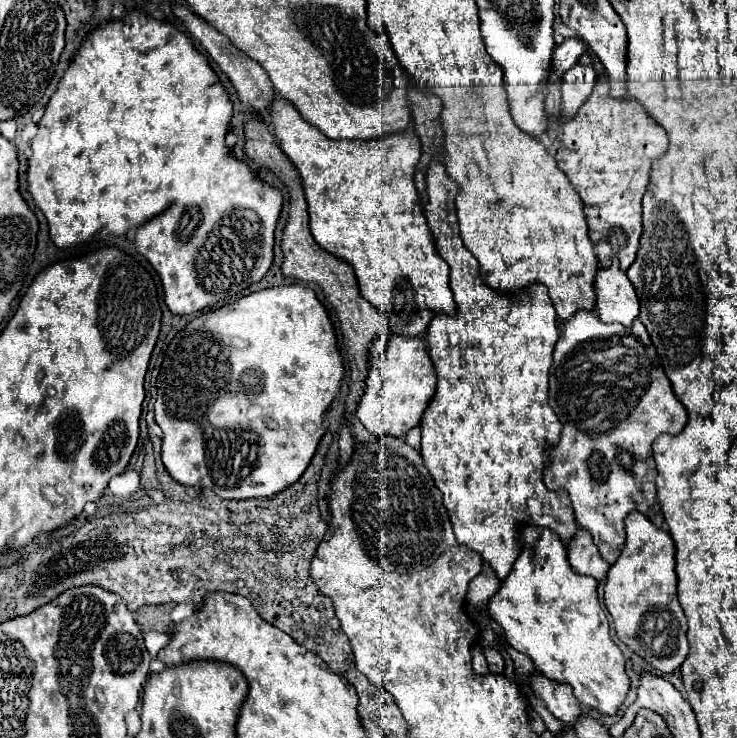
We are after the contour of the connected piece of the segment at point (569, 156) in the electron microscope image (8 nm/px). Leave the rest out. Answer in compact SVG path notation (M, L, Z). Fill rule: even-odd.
M605 80L597 82L597 86L593 88L593 94L581 106L575 118L567 122L557 120L551 124L551 128L553 128L555 138L561 142L561 144L553 144L553 148L557 150L555 152L557 166L565 172L571 186L583 200L583 212L585 212L585 220L589 226L589 238L595 246L599 264L601 266L611 264L611 258L615 254L621 262L621 268L627 270L635 262L637 248L639 248L639 236L643 230L641 228L641 198L651 180L651 164L655 158L667 152L669 142L667 142L665 130L657 126L655 122L651 122L651 118L647 116L645 108L639 102L611 98Z

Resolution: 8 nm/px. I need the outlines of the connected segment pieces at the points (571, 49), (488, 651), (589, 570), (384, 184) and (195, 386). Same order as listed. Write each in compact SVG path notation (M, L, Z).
M567 38L563 40L563 44L559 44L553 52L553 68L557 72L567 72L571 66L579 64L581 56L587 52L587 44L581 38Z
M485 648L483 654L485 654L485 660L487 660L489 672L501 674L503 672L503 658L501 658L501 654L495 648Z
M579 528L575 534L575 540L571 540L567 548L567 556L569 556L571 568L577 574L593 576L599 582L605 580L609 572L609 564L599 556L599 550L595 548L591 536L583 528Z
M285 98L271 106L271 126L281 140L281 150L301 174L311 216L311 234L319 246L353 266L361 296L387 314L389 328L407 338L423 338L431 316L455 314L455 300L449 288L449 266L435 250L433 234L421 210L421 200L413 182L415 166L421 158L421 142L413 130L397 132L381 140L331 140L315 126L307 124Z
M289 284L289 286L275 286L267 290L253 292L249 296L239 298L233 304L203 312L201 316L193 318L177 336L171 340L161 372L157 378L157 400L155 400L155 422L163 430L163 448L161 448L161 458L167 468L167 472L185 486L201 486L213 490L219 498L261 498L261 496L275 496L283 492L287 486L297 482L301 474L307 470L319 440L325 434L323 428L323 412L327 406L333 402L333 398L339 392L341 378L343 378L343 358L337 348L337 336L333 322L329 318L327 308L319 302L315 292L307 286L299 284Z

